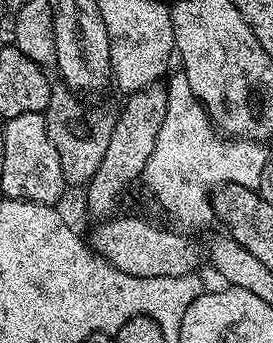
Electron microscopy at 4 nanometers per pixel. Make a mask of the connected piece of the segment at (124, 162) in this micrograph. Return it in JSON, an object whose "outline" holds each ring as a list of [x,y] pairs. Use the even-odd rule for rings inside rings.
{"outline":[[[162,82],[149,84],[148,87],[128,94],[123,100],[123,108],[117,111],[113,137],[109,137],[109,149],[105,149],[105,157],[93,173],[93,177],[86,183],[87,211],[95,218],[95,221],[110,219],[116,214],[119,202],[123,199],[134,179],[142,176],[145,165],[153,153],[153,145],[158,130],[161,129],[161,121],[165,117],[165,101],[167,100],[167,88]]]}

